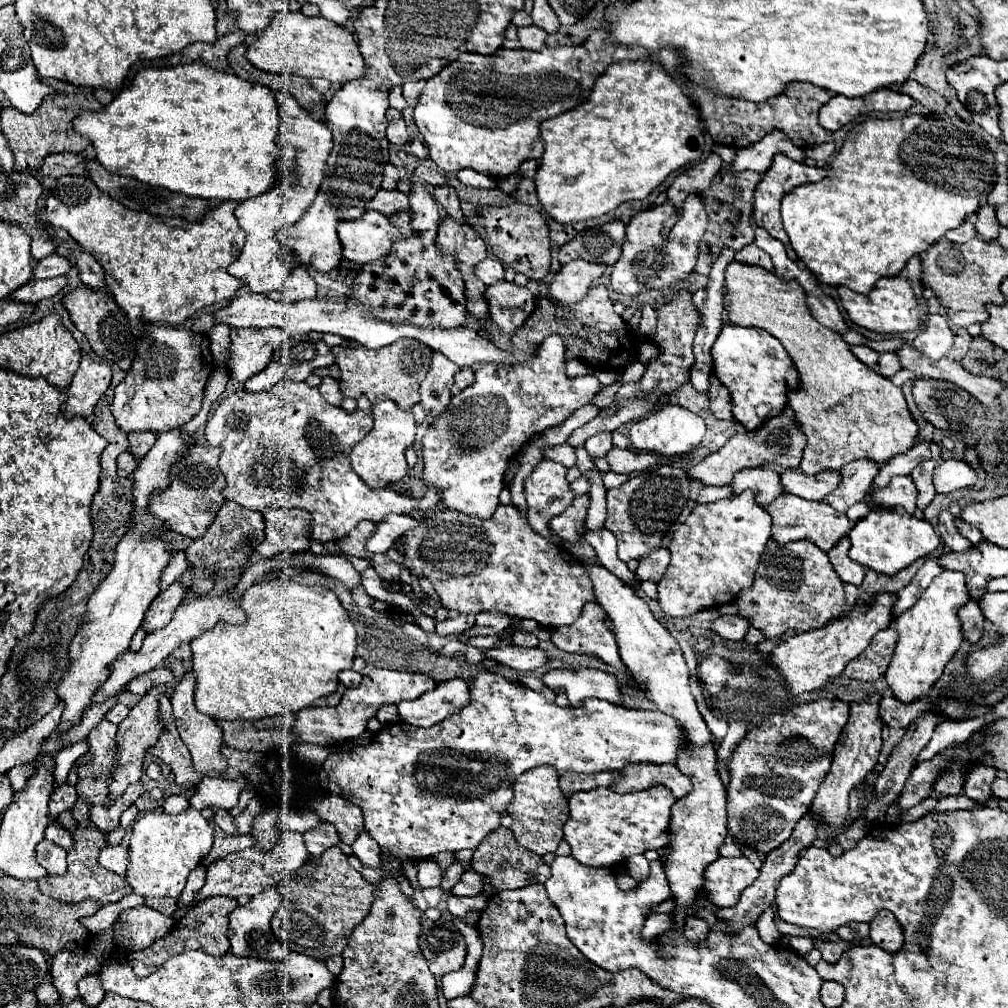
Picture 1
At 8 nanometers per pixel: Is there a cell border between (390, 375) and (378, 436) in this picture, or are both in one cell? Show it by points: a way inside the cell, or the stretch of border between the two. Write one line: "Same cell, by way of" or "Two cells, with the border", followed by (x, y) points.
Two cells, with the border (372, 406), (378, 405), (381, 401), (391, 400), (394, 401), (401, 409), (411, 410)

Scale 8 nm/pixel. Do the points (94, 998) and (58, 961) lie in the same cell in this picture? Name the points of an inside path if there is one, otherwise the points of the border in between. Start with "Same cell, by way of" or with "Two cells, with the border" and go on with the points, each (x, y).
Two cells, with the border (79, 996), (77, 983), (79, 983), (79, 981), (83, 977), (85, 977), (85, 975), (100, 972)

